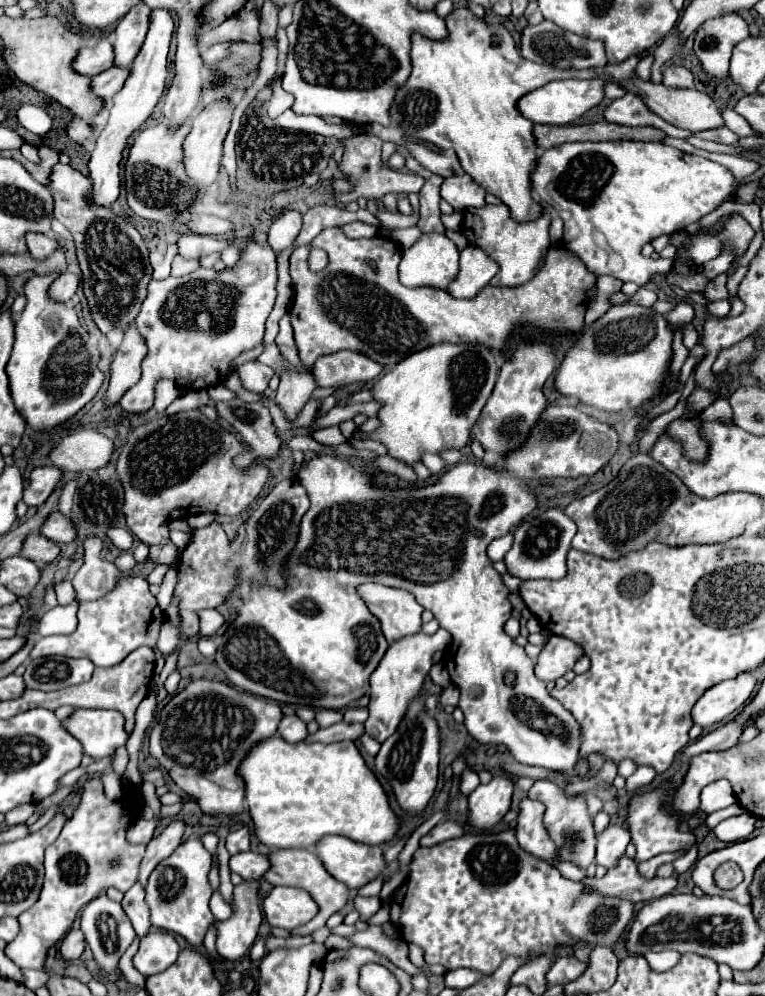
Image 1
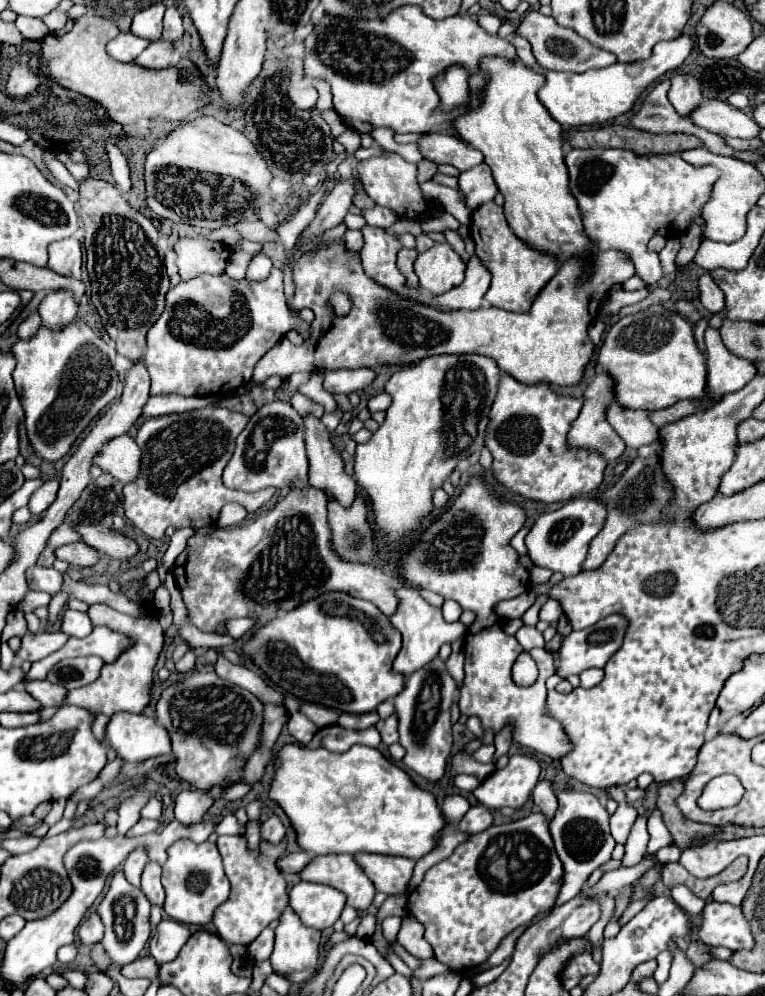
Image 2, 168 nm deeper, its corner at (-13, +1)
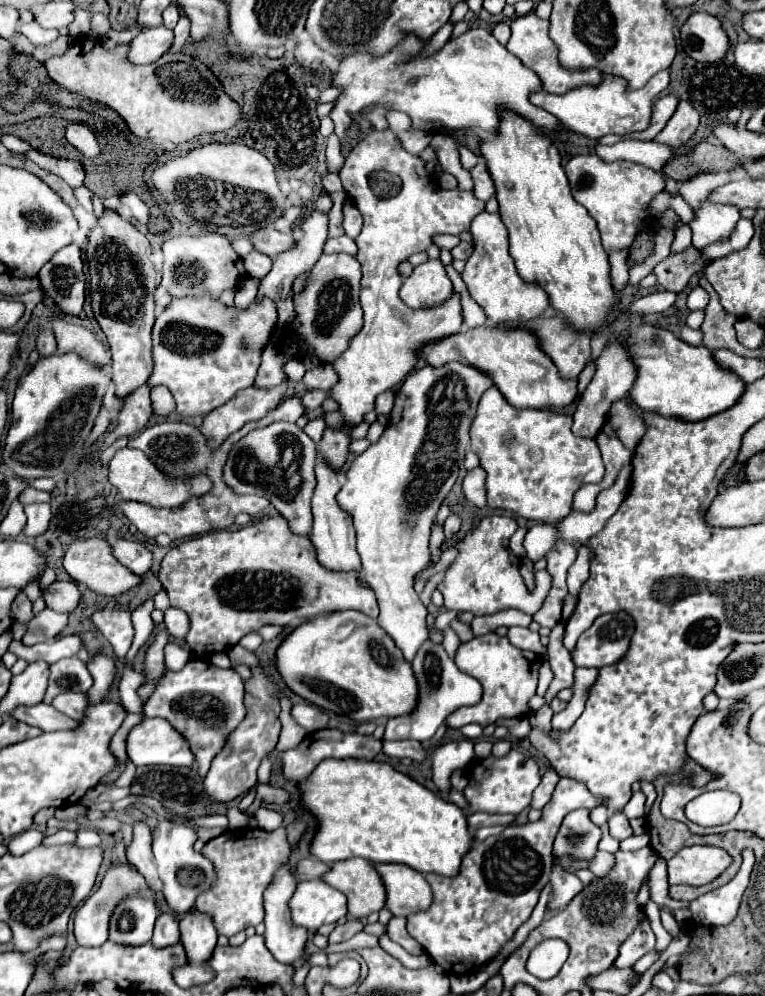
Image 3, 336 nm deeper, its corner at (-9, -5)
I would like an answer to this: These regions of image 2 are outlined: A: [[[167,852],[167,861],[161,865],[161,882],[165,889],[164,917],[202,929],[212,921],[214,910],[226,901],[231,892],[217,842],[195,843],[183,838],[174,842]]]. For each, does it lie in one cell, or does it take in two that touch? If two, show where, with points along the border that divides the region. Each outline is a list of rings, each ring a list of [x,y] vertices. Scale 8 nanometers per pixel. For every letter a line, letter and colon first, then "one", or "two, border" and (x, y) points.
A: one

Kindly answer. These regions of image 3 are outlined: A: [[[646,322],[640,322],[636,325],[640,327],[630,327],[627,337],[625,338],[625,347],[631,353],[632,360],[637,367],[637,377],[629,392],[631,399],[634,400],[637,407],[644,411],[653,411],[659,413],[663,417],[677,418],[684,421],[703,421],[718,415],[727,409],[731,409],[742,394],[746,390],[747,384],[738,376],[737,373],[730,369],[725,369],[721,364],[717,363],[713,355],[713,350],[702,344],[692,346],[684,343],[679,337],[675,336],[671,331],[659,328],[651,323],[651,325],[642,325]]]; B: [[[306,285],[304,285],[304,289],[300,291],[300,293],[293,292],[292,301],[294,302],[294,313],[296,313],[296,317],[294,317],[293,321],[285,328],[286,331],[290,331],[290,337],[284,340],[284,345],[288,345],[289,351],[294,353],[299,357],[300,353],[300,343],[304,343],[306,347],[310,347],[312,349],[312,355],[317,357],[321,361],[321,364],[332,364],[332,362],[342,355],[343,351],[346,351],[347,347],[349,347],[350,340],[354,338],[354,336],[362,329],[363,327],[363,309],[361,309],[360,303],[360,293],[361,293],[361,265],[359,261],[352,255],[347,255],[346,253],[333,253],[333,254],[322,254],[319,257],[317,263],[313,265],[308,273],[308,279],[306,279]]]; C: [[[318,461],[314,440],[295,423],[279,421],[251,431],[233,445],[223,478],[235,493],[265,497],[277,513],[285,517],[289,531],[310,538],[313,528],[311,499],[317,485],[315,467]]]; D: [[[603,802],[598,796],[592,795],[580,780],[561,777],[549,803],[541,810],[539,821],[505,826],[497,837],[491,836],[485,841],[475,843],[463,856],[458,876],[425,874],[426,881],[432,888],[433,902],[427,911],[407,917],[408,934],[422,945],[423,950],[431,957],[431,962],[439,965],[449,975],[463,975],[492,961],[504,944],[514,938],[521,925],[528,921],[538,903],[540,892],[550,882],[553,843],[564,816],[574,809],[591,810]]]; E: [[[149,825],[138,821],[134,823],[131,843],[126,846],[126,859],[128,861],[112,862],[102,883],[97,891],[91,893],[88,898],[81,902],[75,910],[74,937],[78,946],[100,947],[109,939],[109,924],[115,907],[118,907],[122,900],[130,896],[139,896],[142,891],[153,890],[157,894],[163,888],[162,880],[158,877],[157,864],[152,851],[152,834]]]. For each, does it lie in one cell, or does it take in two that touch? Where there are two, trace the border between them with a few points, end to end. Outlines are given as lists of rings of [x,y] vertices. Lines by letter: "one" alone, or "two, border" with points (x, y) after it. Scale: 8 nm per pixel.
A: one
B: one
C: one
D: one
E: two, border (128, 859), (140, 873), (151, 888)

